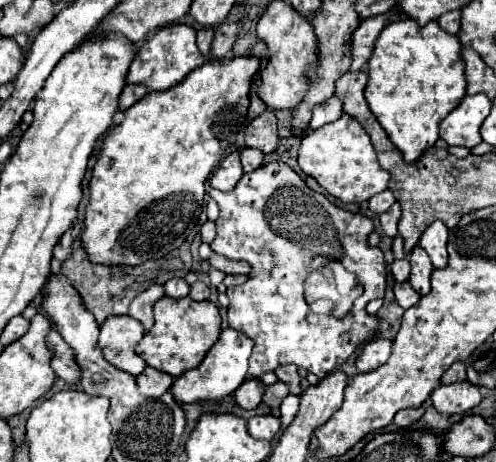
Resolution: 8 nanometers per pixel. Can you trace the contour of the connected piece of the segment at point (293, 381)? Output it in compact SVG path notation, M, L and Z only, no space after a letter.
M287 364L287 366L279 366L277 370L273 370L275 376L285 382L289 386L289 392L291 394L301 394L301 386L299 386L299 374L297 374L297 366L293 364Z

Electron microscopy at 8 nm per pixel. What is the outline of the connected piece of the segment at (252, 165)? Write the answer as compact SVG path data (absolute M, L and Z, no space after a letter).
M245 148L241 152L241 168L243 168L243 172L253 172L257 166L261 166L263 158L265 158L263 152L257 152L253 148Z

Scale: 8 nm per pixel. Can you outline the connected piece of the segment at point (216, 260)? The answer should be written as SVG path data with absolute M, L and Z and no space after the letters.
M211 254L209 260L207 260L213 268L225 272L225 274L247 274L251 270L251 266L247 262L239 262L239 260L231 260L231 258L225 258L221 254Z

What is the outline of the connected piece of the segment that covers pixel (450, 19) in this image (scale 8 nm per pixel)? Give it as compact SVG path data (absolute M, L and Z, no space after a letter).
M451 10L451 12L445 12L437 22L439 22L439 26L441 26L445 32L457 34L457 32L459 32L459 24L461 24L459 20L461 20L459 10Z

